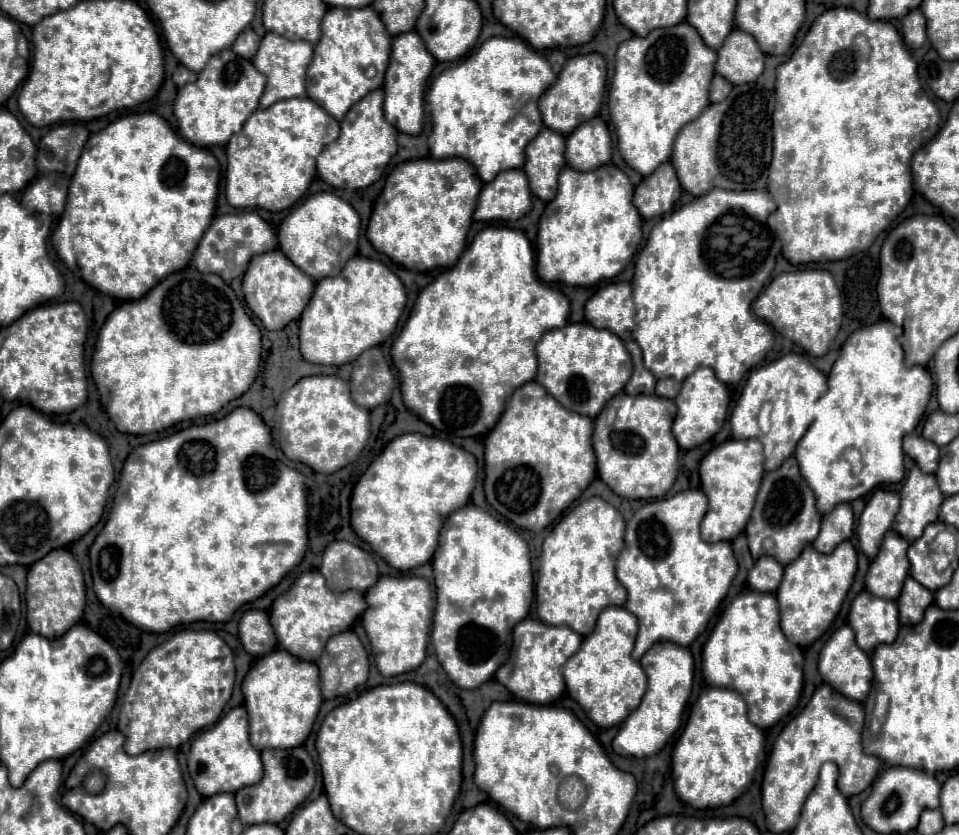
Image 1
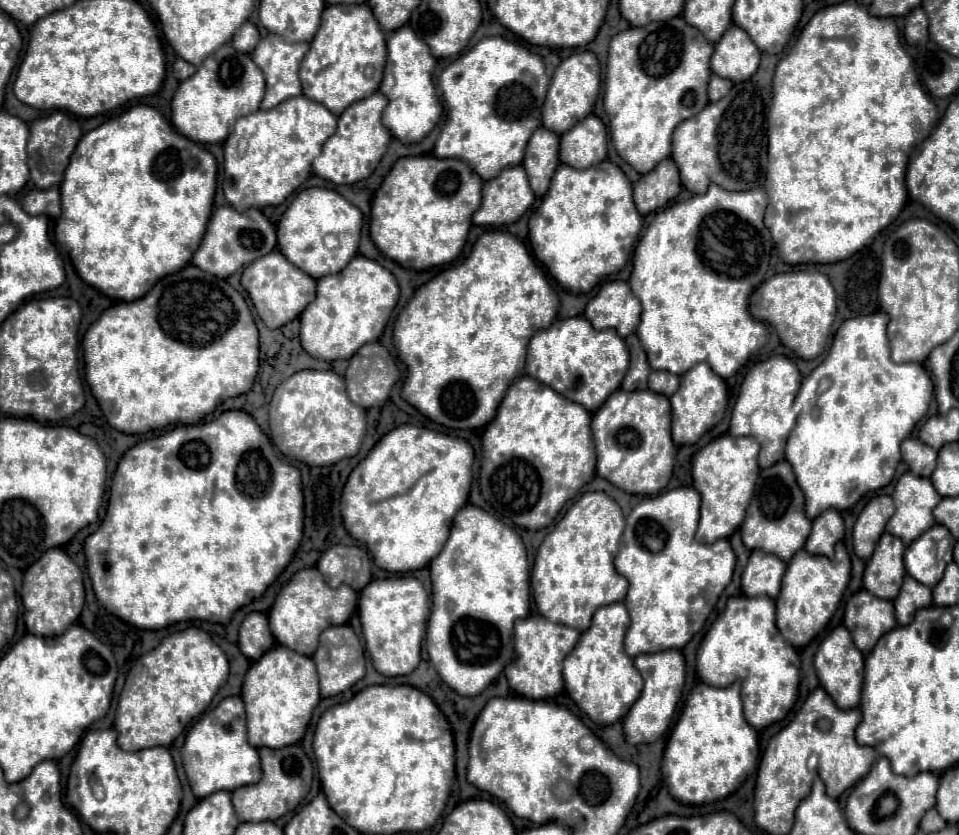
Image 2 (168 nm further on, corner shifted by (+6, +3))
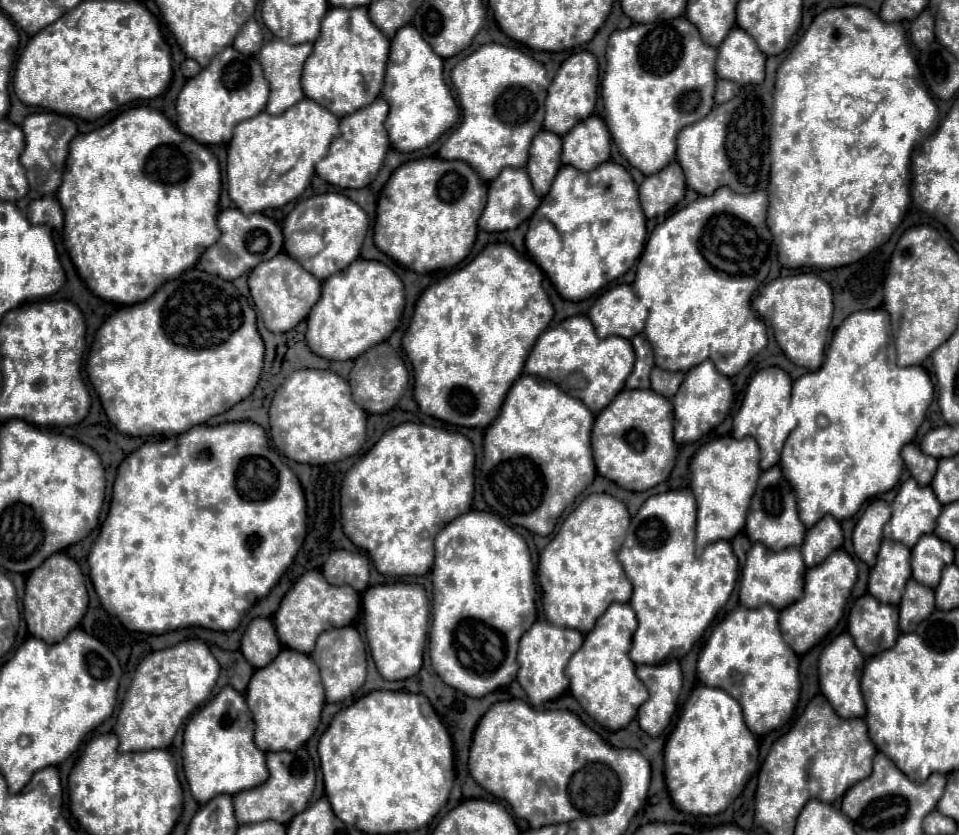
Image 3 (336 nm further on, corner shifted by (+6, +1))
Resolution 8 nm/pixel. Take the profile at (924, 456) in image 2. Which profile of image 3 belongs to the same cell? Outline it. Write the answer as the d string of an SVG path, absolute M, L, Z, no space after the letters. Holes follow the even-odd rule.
M907 444L901 452L907 470L911 472L911 476L921 484L921 486L929 486L935 470L937 470L937 460L933 456L923 456L923 452L919 450L919 446L915 444Z

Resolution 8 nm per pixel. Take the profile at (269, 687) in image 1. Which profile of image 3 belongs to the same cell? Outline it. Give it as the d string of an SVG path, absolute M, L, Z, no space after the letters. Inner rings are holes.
M283 648L267 668L255 670L245 696L255 722L255 744L263 752L299 750L317 730L325 704L317 664L307 654L291 648Z

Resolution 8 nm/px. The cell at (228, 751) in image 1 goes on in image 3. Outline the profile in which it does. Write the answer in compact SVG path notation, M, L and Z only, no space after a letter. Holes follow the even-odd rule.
M225 686L209 704L187 720L181 756L191 794L199 804L207 804L207 800L219 794L233 796L255 788L269 776L265 752L253 744L253 716L245 696L231 686Z

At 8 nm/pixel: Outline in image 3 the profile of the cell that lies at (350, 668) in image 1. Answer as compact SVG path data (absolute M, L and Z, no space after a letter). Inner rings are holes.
M353 626L333 628L333 630L323 632L317 640L317 648L311 652L311 658L315 660L315 664L321 670L327 702L341 702L341 700L349 698L363 686L363 682L367 678L365 644Z

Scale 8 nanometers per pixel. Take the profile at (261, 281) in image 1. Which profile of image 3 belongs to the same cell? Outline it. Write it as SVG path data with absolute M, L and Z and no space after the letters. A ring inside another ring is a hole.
M281 252L279 256L253 268L253 272L249 274L249 290L265 326L271 332L279 334L295 328L301 320L307 318L309 310L321 296L321 282L311 276L297 260Z

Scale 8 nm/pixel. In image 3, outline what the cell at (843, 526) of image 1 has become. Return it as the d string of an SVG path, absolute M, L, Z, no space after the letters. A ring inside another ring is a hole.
M823 516L813 528L807 530L801 544L801 554L807 568L821 564L833 550L843 546L843 532L833 516Z

